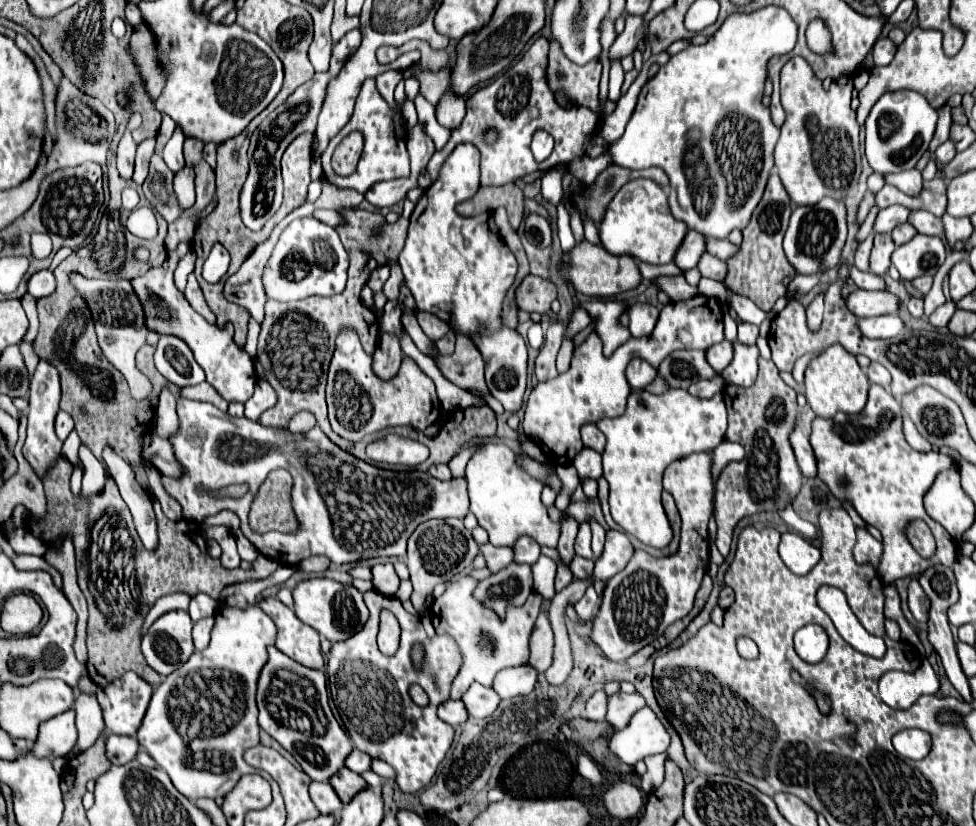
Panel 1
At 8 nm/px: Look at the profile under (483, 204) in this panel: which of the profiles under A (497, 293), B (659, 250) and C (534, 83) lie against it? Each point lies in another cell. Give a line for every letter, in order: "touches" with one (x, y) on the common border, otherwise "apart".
A: touches (467, 199)
B: apart
C: touches (497, 185)

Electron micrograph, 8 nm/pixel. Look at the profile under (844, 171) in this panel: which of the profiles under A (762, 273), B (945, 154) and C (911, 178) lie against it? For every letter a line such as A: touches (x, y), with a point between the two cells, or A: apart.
A: touches (783, 185)
B: apart
C: apart

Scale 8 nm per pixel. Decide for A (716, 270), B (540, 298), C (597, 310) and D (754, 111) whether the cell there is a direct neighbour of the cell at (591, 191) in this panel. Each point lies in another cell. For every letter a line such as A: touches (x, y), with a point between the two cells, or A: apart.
A: apart
B: apart
C: apart
D: touches (644, 168)

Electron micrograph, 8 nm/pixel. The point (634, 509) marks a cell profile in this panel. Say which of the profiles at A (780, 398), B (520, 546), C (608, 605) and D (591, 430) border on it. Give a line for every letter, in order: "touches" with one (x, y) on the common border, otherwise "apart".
A: touches (727, 415)
B: apart
C: touches (679, 459)
D: touches (603, 434)

